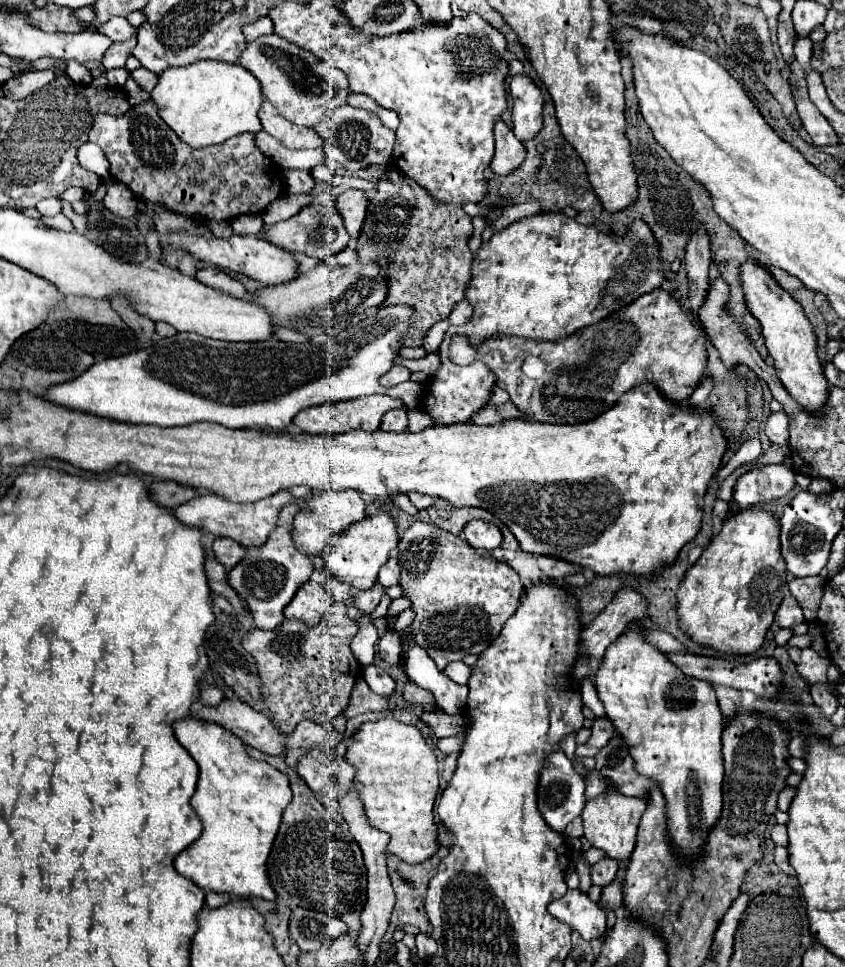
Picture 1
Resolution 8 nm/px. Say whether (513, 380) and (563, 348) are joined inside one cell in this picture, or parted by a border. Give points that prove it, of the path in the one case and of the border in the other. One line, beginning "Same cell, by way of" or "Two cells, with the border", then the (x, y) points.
Same cell, by way of (512, 377), (523, 354)

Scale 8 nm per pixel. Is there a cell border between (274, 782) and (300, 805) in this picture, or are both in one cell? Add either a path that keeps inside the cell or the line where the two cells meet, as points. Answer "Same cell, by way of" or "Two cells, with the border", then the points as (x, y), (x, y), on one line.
Two cells, with the border (247, 754), (252, 759), (268, 763), (268, 765), (279, 769), (288, 776), (289, 784), (293, 791), (293, 799), (282, 815), (280, 828), (275, 836)

